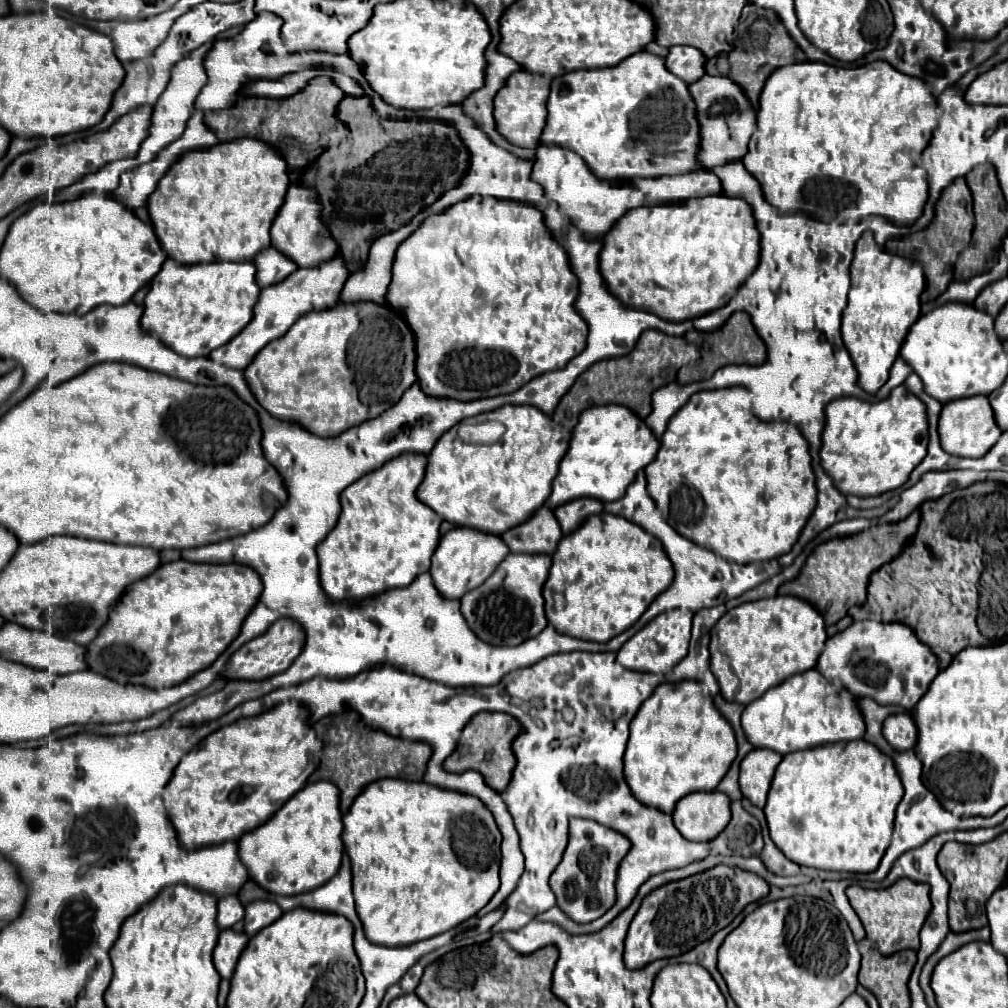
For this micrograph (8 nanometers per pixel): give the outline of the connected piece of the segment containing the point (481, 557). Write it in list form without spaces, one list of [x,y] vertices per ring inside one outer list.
[[[453,529],[449,531],[437,545],[433,559],[431,559],[431,577],[437,587],[437,591],[445,599],[461,599],[467,591],[475,589],[481,585],[493,571],[495,567],[503,561],[503,557],[509,553],[507,545],[497,537],[497,535],[485,535],[475,529]]]

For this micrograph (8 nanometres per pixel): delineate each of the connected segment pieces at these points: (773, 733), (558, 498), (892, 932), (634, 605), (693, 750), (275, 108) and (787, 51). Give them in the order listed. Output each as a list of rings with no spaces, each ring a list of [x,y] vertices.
[[[815,669],[793,675],[781,685],[771,687],[765,695],[749,703],[741,715],[741,727],[757,749],[771,749],[779,755],[815,749],[827,743],[855,741],[865,733],[865,723],[855,697],[845,689],[829,683]]]
[[[603,405],[585,409],[579,415],[565,457],[559,463],[559,473],[553,479],[551,495],[545,507],[561,507],[575,499],[597,499],[601,503],[617,501],[625,495],[639,469],[647,467],[659,449],[659,441],[643,419],[637,419],[623,405]]]
[[[899,879],[897,883],[881,891],[853,885],[847,889],[847,897],[867,931],[867,939],[877,943],[881,955],[893,955],[903,949],[913,949],[913,951],[919,949],[919,931],[923,927],[927,913],[931,911],[929,887],[925,883],[915,883],[911,879]]]
[[[601,513],[591,515],[577,531],[565,535],[553,555],[553,565],[543,587],[545,615],[551,627],[559,633],[583,639],[583,641],[609,641],[615,635],[627,631],[651,605],[651,601],[663,593],[673,581],[673,565],[667,559],[661,543],[651,533],[629,523],[623,517]]]
[[[697,681],[681,683],[663,683],[651,697],[643,701],[635,719],[631,721],[631,735],[627,741],[623,769],[627,785],[639,803],[659,809],[663,813],[673,813],[679,799],[695,791],[713,791],[719,781],[725,777],[731,761],[737,755],[737,743],[733,729],[725,723],[721,713],[715,709],[713,701],[703,695],[703,687]]]
[[[315,77],[309,85],[285,99],[269,97],[245,97],[229,111],[217,111],[215,133],[219,141],[233,141],[241,137],[253,137],[275,147],[287,161],[289,171],[303,169],[311,165],[329,145],[339,145],[347,135],[347,127],[335,119],[335,107],[343,99],[341,89],[337,89],[331,79]]]
[[[745,5],[743,9],[743,17],[739,21],[739,27],[735,27],[735,31],[747,31],[747,35],[741,37],[741,41],[737,43],[735,49],[731,49],[725,57],[713,57],[705,63],[705,71],[709,75],[727,75],[725,71],[729,71],[731,77],[739,87],[757,87],[763,89],[767,77],[783,67],[783,65],[791,65],[791,63],[803,63],[805,53],[791,41],[789,33],[785,31],[785,27],[781,25],[779,17],[773,11],[767,9],[759,9],[755,5]]]

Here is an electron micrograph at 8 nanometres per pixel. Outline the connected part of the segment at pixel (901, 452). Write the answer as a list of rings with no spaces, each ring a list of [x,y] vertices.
[[[903,385],[895,387],[887,399],[879,403],[865,403],[853,397],[835,399],[825,407],[825,429],[821,435],[821,467],[835,481],[835,487],[843,495],[857,497],[877,497],[881,493],[893,491],[901,487],[911,471],[923,461],[927,455],[927,415],[925,405],[909,393]]]

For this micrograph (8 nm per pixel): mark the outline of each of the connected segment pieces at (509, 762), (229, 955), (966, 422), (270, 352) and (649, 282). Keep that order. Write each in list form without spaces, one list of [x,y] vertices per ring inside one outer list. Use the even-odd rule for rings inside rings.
[[[477,713],[461,731],[457,751],[449,755],[443,763],[443,769],[449,773],[465,773],[465,771],[477,771],[483,775],[485,783],[495,789],[503,791],[511,779],[511,771],[515,767],[515,755],[511,751],[511,741],[519,735],[521,727],[517,719],[513,719],[507,713]],[[467,747],[467,753],[461,755],[459,749]]]
[[[223,929],[219,933],[219,939],[217,939],[217,945],[213,951],[213,963],[215,963],[217,973],[223,979],[231,979],[237,959],[241,955],[243,947],[247,945],[247,941],[249,941],[249,937],[245,933],[235,933],[231,929]]]
[[[977,395],[971,399],[957,399],[943,405],[943,411],[939,415],[939,439],[941,439],[941,447],[949,455],[983,457],[999,437],[1001,437],[1001,429],[995,425],[993,409],[987,397]]]
[[[337,303],[333,309],[303,315],[283,337],[267,343],[245,369],[247,385],[257,403],[275,419],[299,423],[313,435],[333,437],[395,405],[415,383],[413,333],[405,321],[385,305]]]
[[[711,195],[711,197],[701,197],[701,199],[689,199],[683,205],[655,205],[655,207],[637,207],[635,211],[627,211],[627,215],[623,215],[623,219],[619,219],[619,223],[615,223],[615,227],[611,231],[607,231],[607,235],[603,235],[603,251],[599,257],[599,271],[605,279],[607,289],[611,289],[613,295],[619,297],[619,301],[623,301],[625,307],[637,307],[637,309],[653,313],[665,321],[681,323],[681,321],[695,319],[699,315],[705,315],[705,313],[711,313],[711,311],[723,307],[733,297],[735,289],[753,273],[753,269],[757,267],[757,261],[759,261],[759,231],[755,229],[755,219],[751,215],[749,205],[743,199]]]

